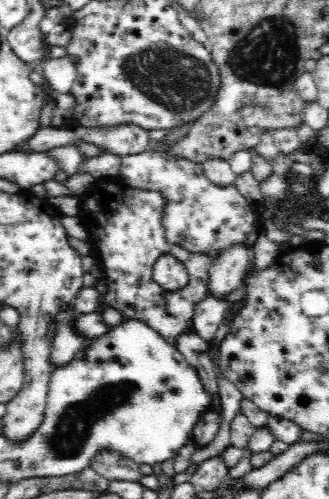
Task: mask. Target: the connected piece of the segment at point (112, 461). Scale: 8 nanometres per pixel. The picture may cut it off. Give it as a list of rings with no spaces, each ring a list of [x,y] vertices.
[[[103,450],[91,462],[92,470],[111,481],[140,482],[140,464],[122,456],[119,452]]]

